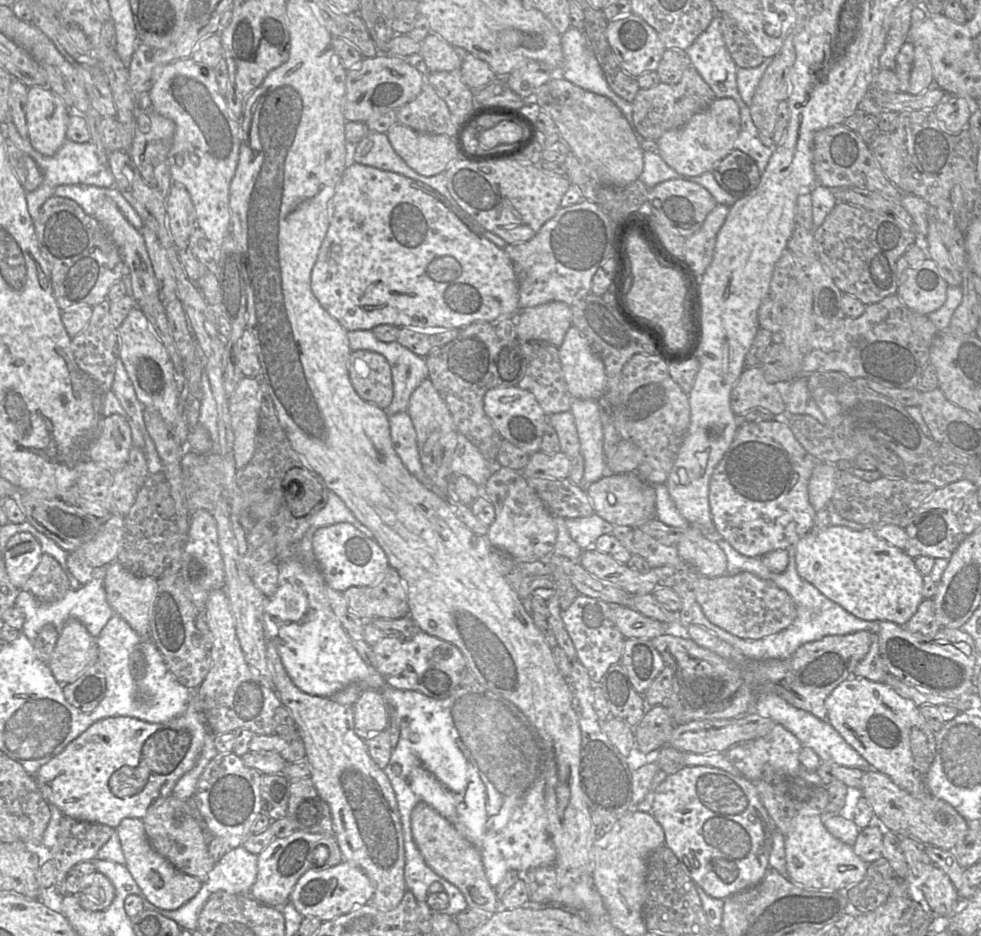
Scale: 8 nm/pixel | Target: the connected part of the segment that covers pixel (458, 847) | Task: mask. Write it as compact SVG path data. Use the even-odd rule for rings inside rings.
M419 803L411 814L411 829L427 865L461 891L468 908L493 914L500 909L501 904L487 879L480 853L449 821L428 804Z

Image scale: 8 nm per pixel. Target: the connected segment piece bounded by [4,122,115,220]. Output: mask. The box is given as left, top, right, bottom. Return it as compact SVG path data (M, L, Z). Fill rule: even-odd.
M11 122L4 125L4 134L24 153L34 159L38 165L43 180L41 185L33 191L26 193L27 209L34 220L37 218L44 202L54 196L54 190L60 185L92 185L102 188L111 188L115 185L113 174L106 163L100 161L98 147L91 141L77 143L66 139L60 149L52 156L45 156L37 152L27 138L23 138Z

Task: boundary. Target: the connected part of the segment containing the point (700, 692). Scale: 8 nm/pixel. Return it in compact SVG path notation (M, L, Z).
M858 631L846 635L828 635L820 640L800 646L792 656L783 660L753 661L747 660L742 669L733 665L716 653L697 645L693 640L664 634L651 639L651 643L660 653L663 661L673 671L673 684L670 694L662 702L678 725L695 720L724 719L744 716L754 708L755 687L766 686L776 692L792 706L807 711L815 717L826 720L825 700L843 681L853 677L856 665L865 657L871 645L872 632Z

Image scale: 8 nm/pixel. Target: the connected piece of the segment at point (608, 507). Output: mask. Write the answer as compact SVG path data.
M637 473L604 476L586 488L594 513L614 526L633 529L656 518L654 486L645 482Z

